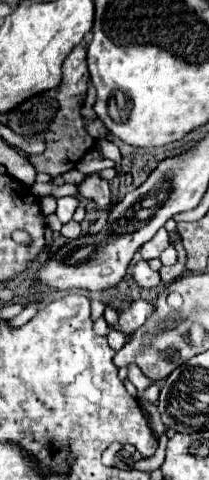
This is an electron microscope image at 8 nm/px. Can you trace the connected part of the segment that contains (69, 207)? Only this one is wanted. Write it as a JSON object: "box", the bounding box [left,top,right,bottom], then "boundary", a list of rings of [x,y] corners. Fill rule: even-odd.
{"box":[55,196,79,224],"boundary":[[[73,196],[57,198],[57,210],[55,210],[55,214],[65,224],[65,222],[69,222],[73,218],[73,212],[75,212],[77,206],[79,206],[79,200],[73,198]]]}

